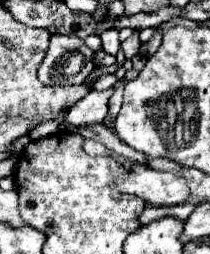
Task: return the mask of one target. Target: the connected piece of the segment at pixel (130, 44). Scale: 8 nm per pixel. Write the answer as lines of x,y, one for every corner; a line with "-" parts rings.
134,32
132,38
128,38
126,42
122,42
122,52
126,56
126,60
132,60
136,54
140,54
140,40
138,40
138,32

